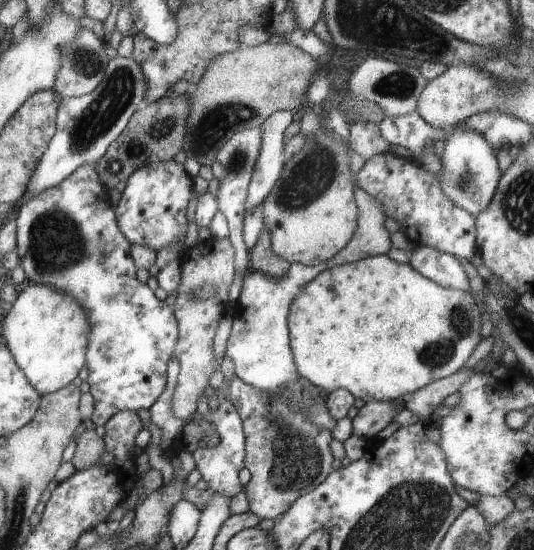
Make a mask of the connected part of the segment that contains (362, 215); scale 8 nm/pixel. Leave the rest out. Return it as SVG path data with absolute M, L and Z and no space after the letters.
M359 187L354 188L353 197L357 207L357 227L347 245L325 261L325 269L385 254L391 247L390 233L383 225L387 219L383 207Z

